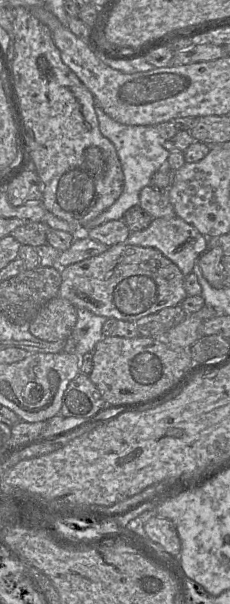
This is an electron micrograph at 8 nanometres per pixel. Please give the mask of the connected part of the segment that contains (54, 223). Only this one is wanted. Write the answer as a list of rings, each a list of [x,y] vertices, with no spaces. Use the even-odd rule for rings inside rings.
[[[97,104],[96,113],[100,132],[104,137],[112,142],[120,160],[124,174],[123,191],[113,205],[84,226],[73,226],[68,224],[66,221],[59,219],[52,213],[47,213],[43,217],[42,222],[46,223],[53,230],[72,231],[78,235],[83,233],[85,230],[95,228],[108,221],[123,220],[123,216],[127,210],[133,206],[139,205],[140,191],[144,187],[150,185],[152,176],[162,166],[166,165],[167,159],[170,155],[170,152],[162,146],[163,140],[161,139],[155,126],[130,126],[118,123],[109,117],[100,107],[97,106]]]

